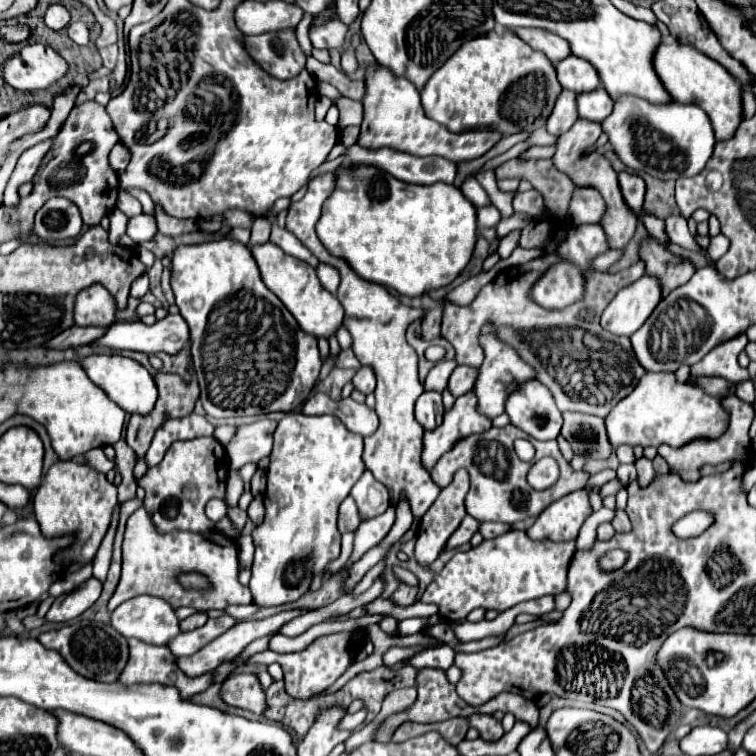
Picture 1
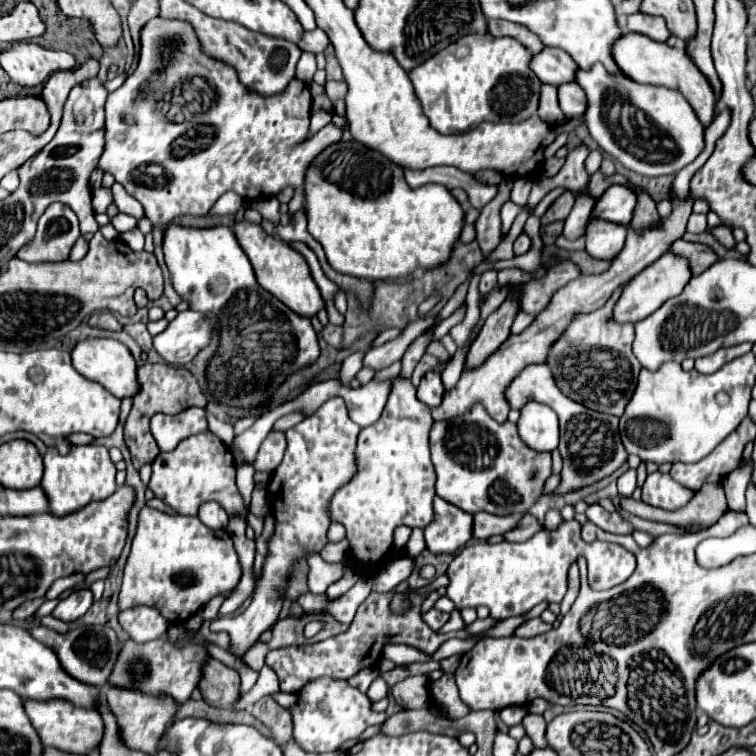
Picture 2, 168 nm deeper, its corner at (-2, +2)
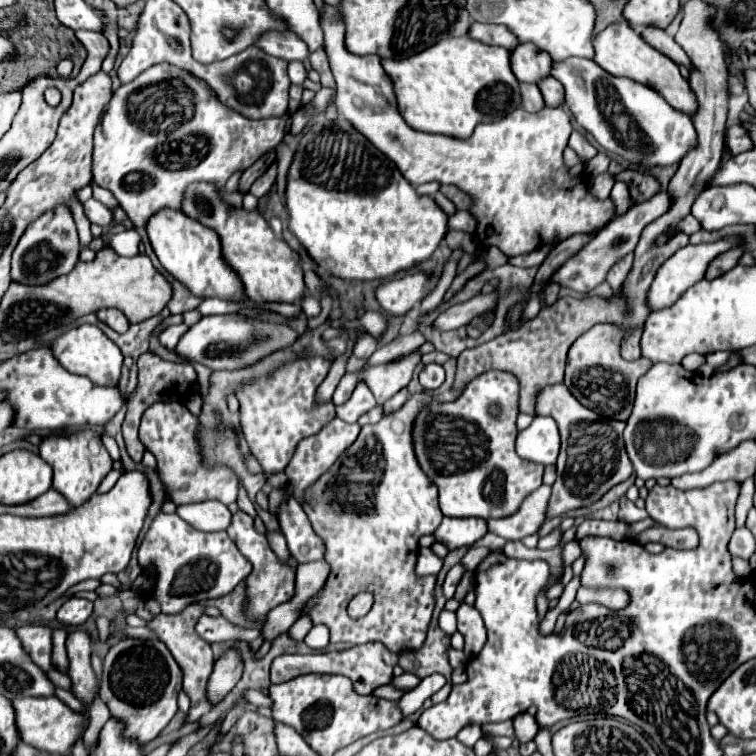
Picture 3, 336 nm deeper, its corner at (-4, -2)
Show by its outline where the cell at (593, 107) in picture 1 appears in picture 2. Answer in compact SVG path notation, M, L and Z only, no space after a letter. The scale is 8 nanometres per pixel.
M574 82L560 84L558 86L558 98L560 98L560 108L566 114L566 118L584 116L586 96L578 84L574 84Z

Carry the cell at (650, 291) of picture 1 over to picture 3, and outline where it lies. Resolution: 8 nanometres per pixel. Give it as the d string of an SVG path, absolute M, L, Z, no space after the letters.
M724 238L724 240L712 242L712 244L688 244L688 246L680 248L678 254L674 254L672 258L668 258L668 260L660 266L660 270L658 270L658 274L656 274L656 278L654 278L652 286L650 286L650 290L648 290L648 298L646 298L648 308L650 308L652 312L670 308L690 286L694 286L698 280L704 278L706 266L710 264L710 258L716 258L716 256L722 254L726 248L732 248L732 246L736 246L736 244L738 244L738 242L736 242L734 238Z

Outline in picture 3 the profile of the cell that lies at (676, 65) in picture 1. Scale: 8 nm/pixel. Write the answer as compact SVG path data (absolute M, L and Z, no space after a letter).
M626 20L614 22L614 26L608 26L604 32L600 32L594 40L594 48L596 48L594 60L598 62L598 66L608 70L610 74L626 76L626 78L642 82L646 86L654 86L654 90L658 90L666 98L666 102L670 102L670 106L674 106L676 110L682 110L690 116L696 114L698 100L696 100L688 80L680 74L678 66L668 56L654 50L636 30L630 28L630 24Z

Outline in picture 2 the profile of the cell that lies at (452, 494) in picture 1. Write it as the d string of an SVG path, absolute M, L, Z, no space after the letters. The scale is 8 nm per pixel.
M438 496L434 500L434 510L436 510L434 522L424 530L428 550L434 552L434 554L454 554L456 550L460 550L472 538L472 514L468 514L468 512L448 504L448 502L444 502Z

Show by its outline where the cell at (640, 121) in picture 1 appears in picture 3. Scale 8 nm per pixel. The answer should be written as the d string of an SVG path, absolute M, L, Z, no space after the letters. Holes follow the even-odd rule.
M586 58L554 62L554 78L558 78L566 88L566 108L574 114L576 122L588 130L606 152L622 156L640 170L680 164L682 158L698 146L698 134L694 130L692 118L672 108L662 94L646 84L612 76L594 60ZM614 98L624 106L624 114L618 114L614 108ZM630 122L636 124L638 136L630 134Z

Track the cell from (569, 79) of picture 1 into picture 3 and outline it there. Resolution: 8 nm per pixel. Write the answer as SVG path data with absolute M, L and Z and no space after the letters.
M526 42L520 44L518 50L512 50L512 70L520 82L538 84L542 78L552 76L552 58Z

